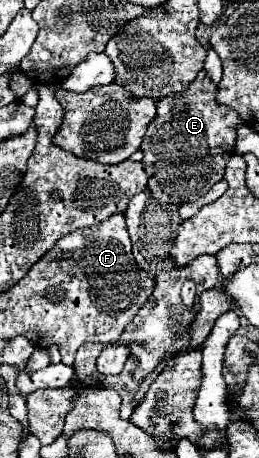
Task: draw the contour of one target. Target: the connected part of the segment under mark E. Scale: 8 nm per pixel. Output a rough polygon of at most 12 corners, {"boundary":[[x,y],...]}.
{"boundary":[[201,71],[157,101],[143,165],[157,201],[223,179],[241,117]]}

